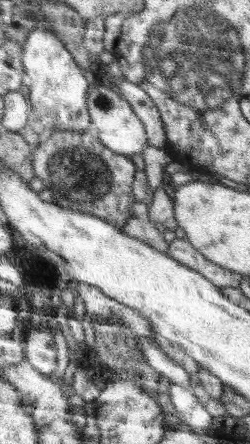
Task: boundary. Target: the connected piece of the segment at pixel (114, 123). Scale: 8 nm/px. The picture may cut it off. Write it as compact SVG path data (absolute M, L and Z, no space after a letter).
M117 86L113 89L106 89L106 87L97 87L89 91L89 110L90 119L98 129L99 140L105 145L109 146L111 150L116 153L131 157L142 153L144 146L148 144L148 137L144 133L144 122L134 115L135 110L132 105L125 100L124 97L118 95Z

